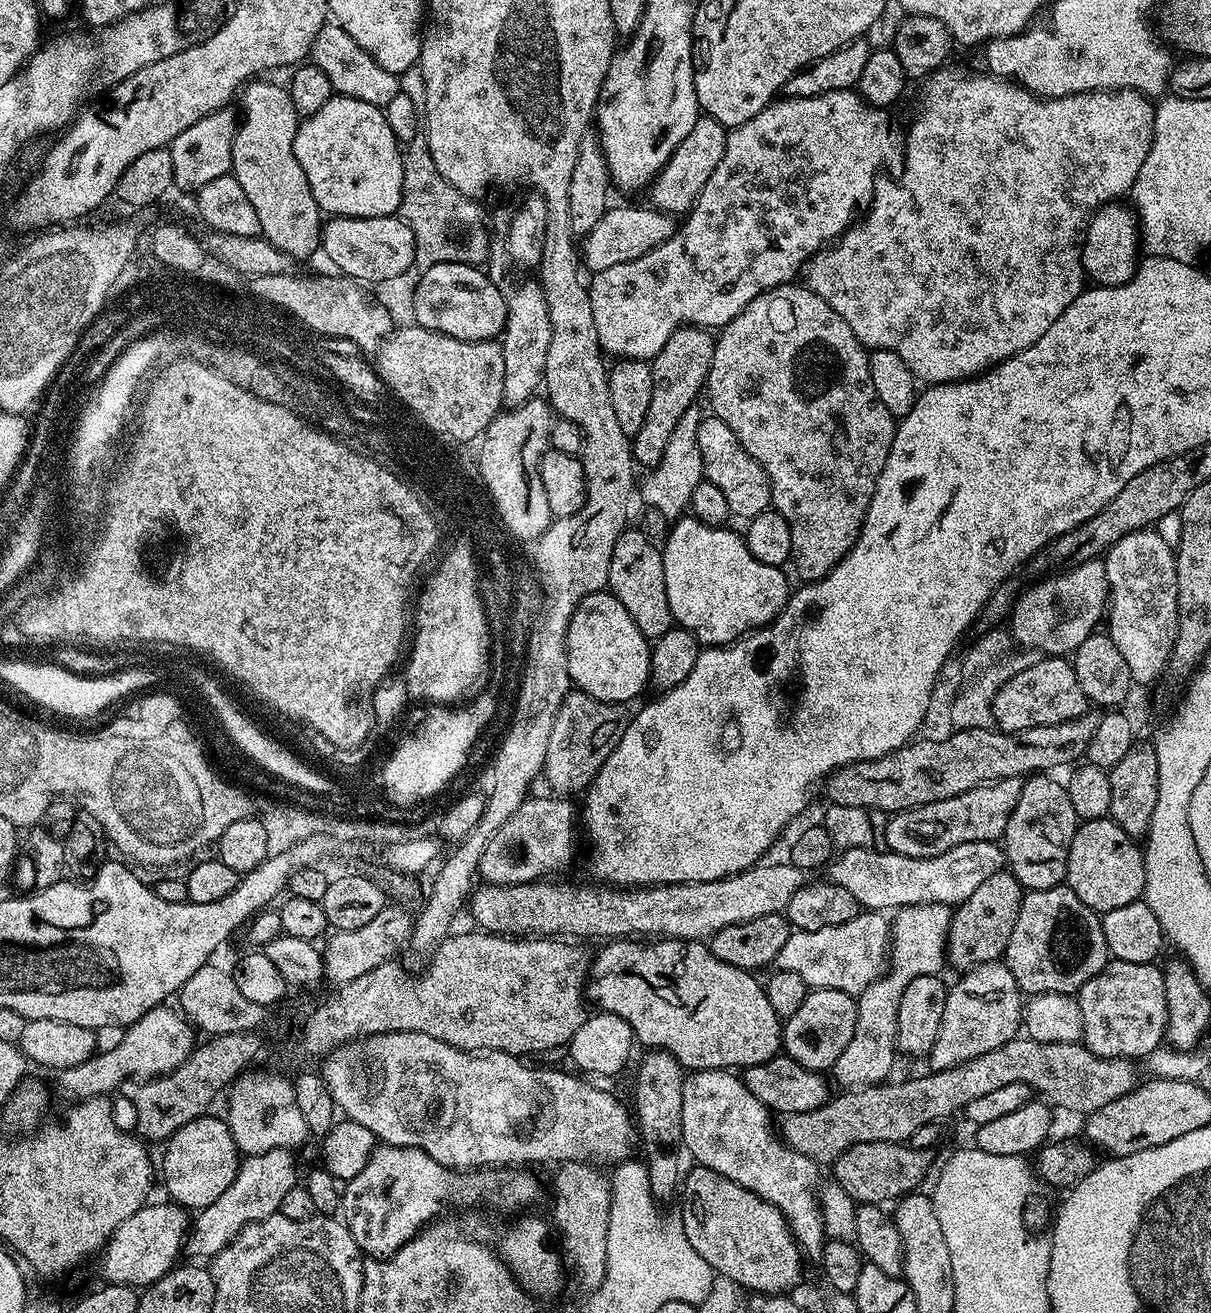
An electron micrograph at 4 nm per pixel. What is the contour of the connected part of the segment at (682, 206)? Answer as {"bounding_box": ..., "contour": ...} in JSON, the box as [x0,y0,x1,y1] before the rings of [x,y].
{"bounding_box":[650,115,729,214],"contour":[[[701,115],[694,122],[690,134],[674,150],[674,154],[668,163],[664,165],[659,174],[654,177],[650,185],[652,192],[651,207],[657,212],[667,212],[669,214],[687,214],[691,212],[696,199],[700,197],[702,186],[714,174],[718,162],[722,162],[722,154],[726,150],[729,129],[725,128],[714,118]]]}

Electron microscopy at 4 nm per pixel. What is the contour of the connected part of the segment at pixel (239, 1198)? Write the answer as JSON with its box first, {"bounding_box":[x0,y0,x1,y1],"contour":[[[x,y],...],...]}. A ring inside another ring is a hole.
{"bounding_box":[186,1148,298,1258],"contour":[[[287,1148],[244,1156],[234,1182],[230,1182],[229,1188],[218,1198],[218,1202],[210,1202],[210,1206],[195,1213],[186,1240],[187,1255],[189,1252],[192,1255],[189,1257],[192,1258],[217,1256],[246,1226],[277,1215],[282,1206],[282,1197],[298,1183],[296,1160],[292,1156],[295,1155]]]}

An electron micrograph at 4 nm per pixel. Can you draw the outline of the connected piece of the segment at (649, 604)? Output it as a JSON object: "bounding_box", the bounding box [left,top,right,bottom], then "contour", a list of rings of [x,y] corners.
{"bounding_box":[607,527,674,642],"contour":[[[629,527],[614,542],[614,554],[610,558],[610,574],[607,591],[626,606],[630,618],[634,618],[634,626],[642,630],[649,642],[654,642],[662,634],[666,634],[674,626],[670,602],[666,598],[666,570],[664,569],[664,553],[648,541],[648,536],[638,529]]]}

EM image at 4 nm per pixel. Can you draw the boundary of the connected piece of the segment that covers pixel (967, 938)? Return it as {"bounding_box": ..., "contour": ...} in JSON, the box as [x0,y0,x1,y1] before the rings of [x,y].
{"bounding_box":[946,870,1025,974],"contour":[[[1001,870],[990,874],[990,878],[986,878],[974,894],[970,894],[970,898],[955,905],[948,927],[946,960],[957,968],[957,973],[963,974],[979,964],[999,961],[1003,957],[1014,922],[1018,922],[1018,910],[1024,901],[1024,894],[1025,889],[1021,888],[1011,871]]]}

